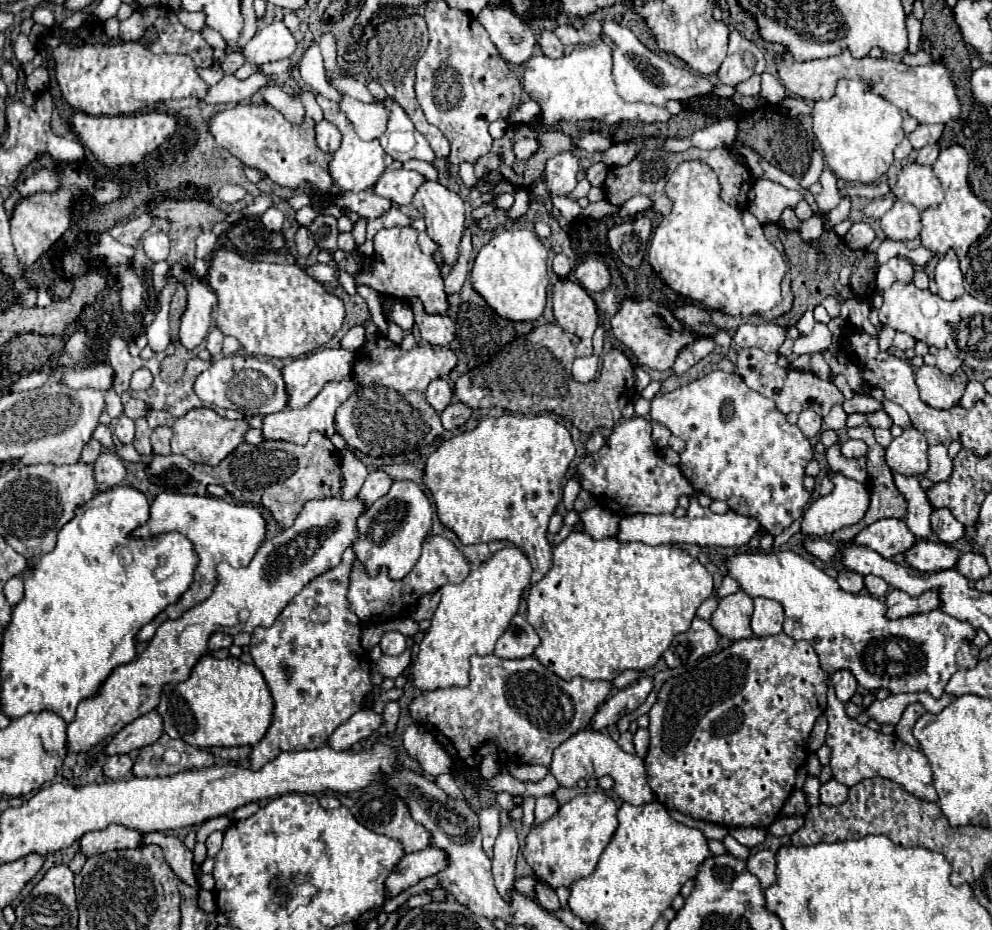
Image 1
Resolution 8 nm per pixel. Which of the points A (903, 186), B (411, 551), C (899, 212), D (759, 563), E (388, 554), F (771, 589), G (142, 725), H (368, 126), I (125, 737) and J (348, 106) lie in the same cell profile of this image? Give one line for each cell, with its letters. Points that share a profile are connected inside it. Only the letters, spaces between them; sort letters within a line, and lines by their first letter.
A
B E
C
D F
G I
H J

